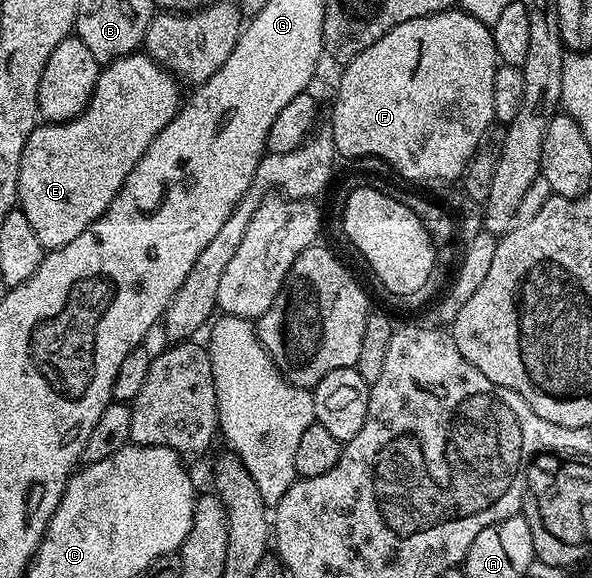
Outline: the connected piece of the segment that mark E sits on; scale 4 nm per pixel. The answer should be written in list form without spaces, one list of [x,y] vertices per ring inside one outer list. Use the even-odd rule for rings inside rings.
[[[126,54],[101,67],[98,86],[82,113],[69,118],[67,122],[39,124],[32,136],[28,136],[24,156],[20,156],[18,206],[24,216],[28,216],[28,224],[32,224],[32,232],[36,232],[36,240],[40,240],[42,247],[52,251],[64,244],[72,244],[80,232],[105,214],[124,180],[128,180],[132,168],[136,168],[140,156],[144,156],[148,144],[152,144],[155,136],[177,116],[180,109],[178,89],[178,79],[149,54]]]

